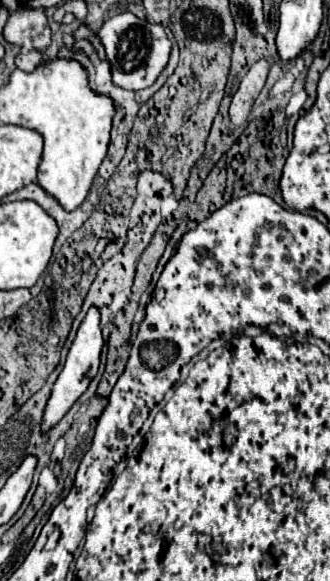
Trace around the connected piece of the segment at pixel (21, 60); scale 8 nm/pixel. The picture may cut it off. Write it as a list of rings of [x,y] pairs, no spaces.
[[[22,50],[16,56],[16,66],[24,72],[32,72],[40,62],[42,62],[42,52],[38,50]]]

